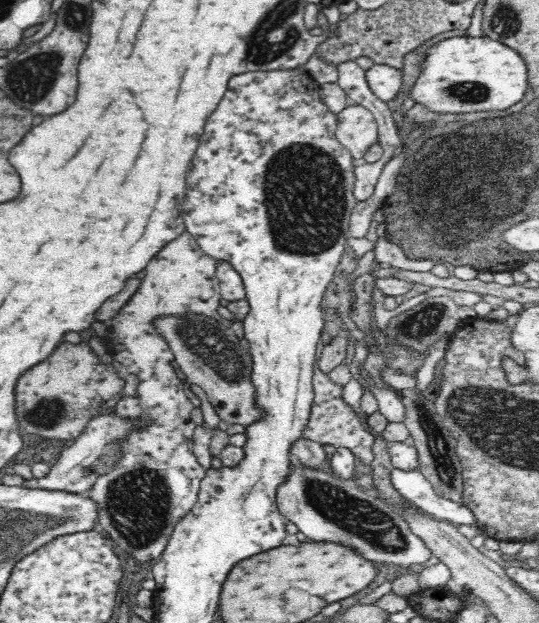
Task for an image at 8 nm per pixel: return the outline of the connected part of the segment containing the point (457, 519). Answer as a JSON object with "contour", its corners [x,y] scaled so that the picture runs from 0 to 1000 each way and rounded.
{"contour":[[[731,751],[724,767],[729,783],[753,803],[783,817],[788,825],[794,823],[842,843],[881,843],[878,822],[859,807],[811,795],[801,775],[781,761],[779,754],[755,758]]]}

